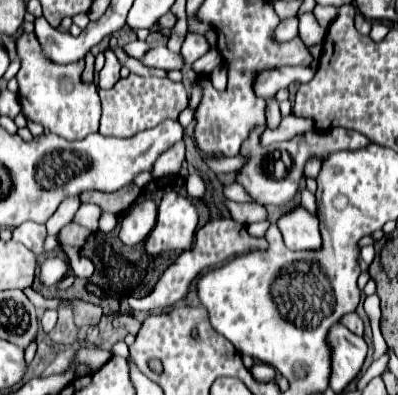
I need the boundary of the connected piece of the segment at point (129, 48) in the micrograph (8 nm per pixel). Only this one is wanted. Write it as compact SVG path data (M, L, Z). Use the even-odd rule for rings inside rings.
M136 40L123 47L124 51L131 57L140 59L151 48L146 41Z

